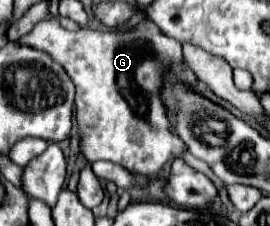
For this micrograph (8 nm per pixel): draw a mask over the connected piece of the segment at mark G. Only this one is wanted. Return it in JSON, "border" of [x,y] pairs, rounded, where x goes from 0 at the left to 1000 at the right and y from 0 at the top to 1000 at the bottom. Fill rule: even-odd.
{"border":[[[193,75],[133,102],[104,155],[67,173],[67,199],[178,235],[274,358],[296,650],[333,721],[400,704],[474,757],[563,774],[681,668],[681,633],[637,588],[585,429],[600,305],[674,270],[674,208],[578,128],[563,93],[541,84],[481,137],[304,128],[267,146]]]}

